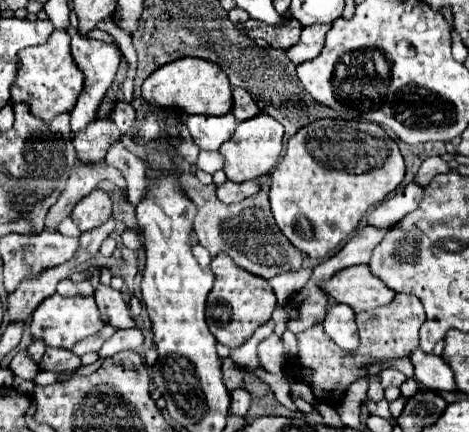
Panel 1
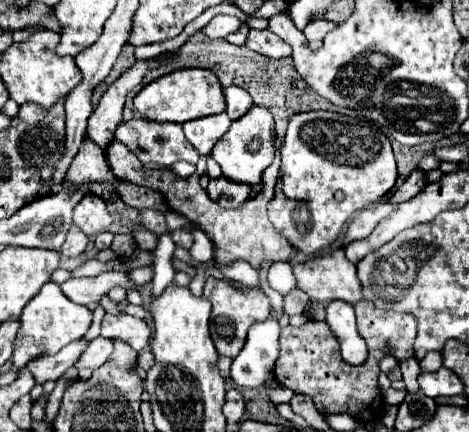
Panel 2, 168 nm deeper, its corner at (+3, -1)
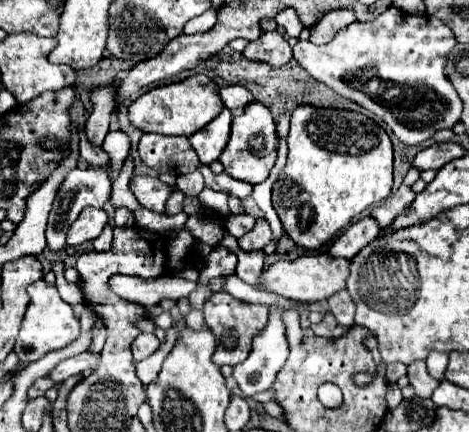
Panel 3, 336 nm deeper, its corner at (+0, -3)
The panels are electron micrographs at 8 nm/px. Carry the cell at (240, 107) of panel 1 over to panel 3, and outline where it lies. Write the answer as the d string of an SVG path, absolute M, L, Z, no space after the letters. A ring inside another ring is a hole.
M231 85L231 87L223 87L219 89L219 95L225 103L225 107L231 111L233 117L239 117L245 109L247 103L253 101L253 95L249 93L249 89L241 87L241 85Z

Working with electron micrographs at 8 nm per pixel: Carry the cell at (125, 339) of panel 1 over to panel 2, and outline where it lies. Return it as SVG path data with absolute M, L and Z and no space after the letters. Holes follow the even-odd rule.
M96 337L94 341L88 343L86 351L82 351L82 355L74 363L74 367L76 369L82 369L82 367L90 367L90 369L102 367L106 363L106 359L110 357L110 351L112 351L112 341L104 339L104 337Z

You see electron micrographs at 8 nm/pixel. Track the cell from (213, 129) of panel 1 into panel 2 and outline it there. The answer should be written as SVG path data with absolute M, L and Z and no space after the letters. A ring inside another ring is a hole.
M226 113L202 117L194 123L184 123L184 135L200 155L210 155L214 143L228 131L230 123L232 121Z

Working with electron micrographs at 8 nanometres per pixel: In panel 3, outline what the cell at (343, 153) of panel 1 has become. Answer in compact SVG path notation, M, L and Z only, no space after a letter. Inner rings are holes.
M299 105L291 115L287 143L287 165L273 185L273 207L287 235L303 249L317 251L325 247L353 217L361 215L373 203L385 201L391 193L391 139L367 115Z

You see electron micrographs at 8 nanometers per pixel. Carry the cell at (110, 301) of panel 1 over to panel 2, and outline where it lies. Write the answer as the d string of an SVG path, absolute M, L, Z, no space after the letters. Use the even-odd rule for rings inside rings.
M104 315L104 321L101 324L102 337L106 339L122 339L126 341L134 351L142 351L152 337L150 327L146 325L146 321L136 319L132 315Z

